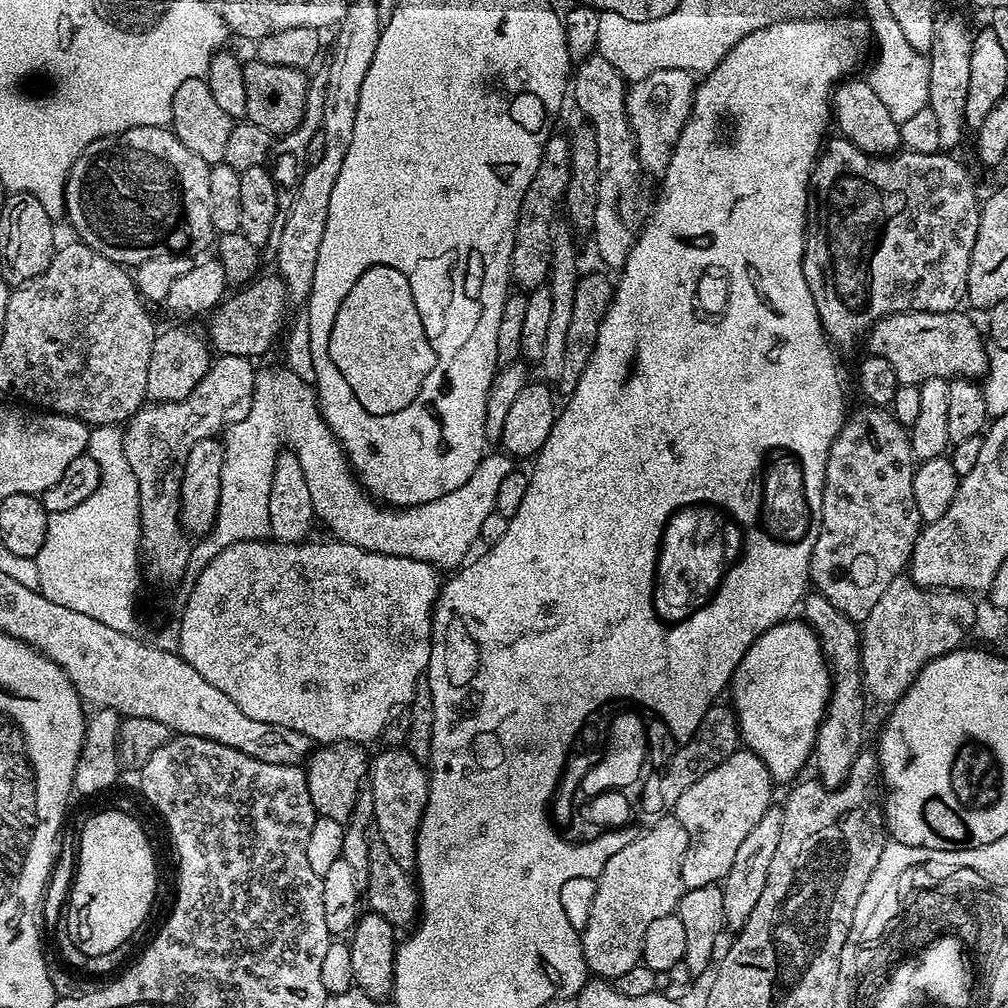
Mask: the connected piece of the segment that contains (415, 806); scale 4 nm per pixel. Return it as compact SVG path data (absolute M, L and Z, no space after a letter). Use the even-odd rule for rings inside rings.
M385 747L383 751L377 756L375 753L370 760L370 791L374 794L374 814L372 815L374 832L382 838L382 842L386 842L386 850L394 854L398 866L402 866L404 872L411 873L416 867L416 839L428 801L428 773L422 761L414 758L414 754L410 754L407 747Z

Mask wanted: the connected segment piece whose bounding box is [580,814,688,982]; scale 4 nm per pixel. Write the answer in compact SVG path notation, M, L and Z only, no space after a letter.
M669 814L648 826L645 832L641 831L634 838L634 842L630 842L630 846L622 846L622 850L618 850L618 854L614 854L614 858L610 858L610 862L606 862L606 866L601 870L598 879L595 881L596 893L592 896L592 905L588 908L588 921L585 922L584 928L582 924L582 931L580 932L580 945L582 946L582 954L586 958L586 966L589 973L593 977L603 978L609 982L618 979L620 975L625 974L626 971L635 968L641 963L640 955L642 954L642 938L646 938L646 926L650 926L650 922L654 922L654 918L666 918L673 915L676 911L676 905L680 903L682 889L684 883L682 882L682 858L688 849L688 835L682 826L682 822L678 822L675 815Z

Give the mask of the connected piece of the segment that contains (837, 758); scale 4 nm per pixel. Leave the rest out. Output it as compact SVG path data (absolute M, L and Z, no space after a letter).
M819 594L805 595L802 601L803 619L812 625L820 640L820 648L828 661L832 673L832 695L824 710L824 721L816 731L814 749L815 775L825 788L840 788L854 766L854 758L865 751L864 744L864 700L866 692L862 687L860 671L861 629L857 621L846 618L842 610L834 610L830 602Z

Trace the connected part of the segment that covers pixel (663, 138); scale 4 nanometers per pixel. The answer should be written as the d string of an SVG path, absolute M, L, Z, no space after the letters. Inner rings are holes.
M658 70L654 74L650 74L641 80L633 80L626 88L626 114L628 115L628 124L632 127L632 139L636 141L636 156L640 160L640 167L649 177L663 177L664 171L670 166L670 158L674 154L674 146L678 142L678 138L682 134L682 130L688 121L688 115L692 113L692 96L696 93L697 81L694 79L693 73L686 70Z

